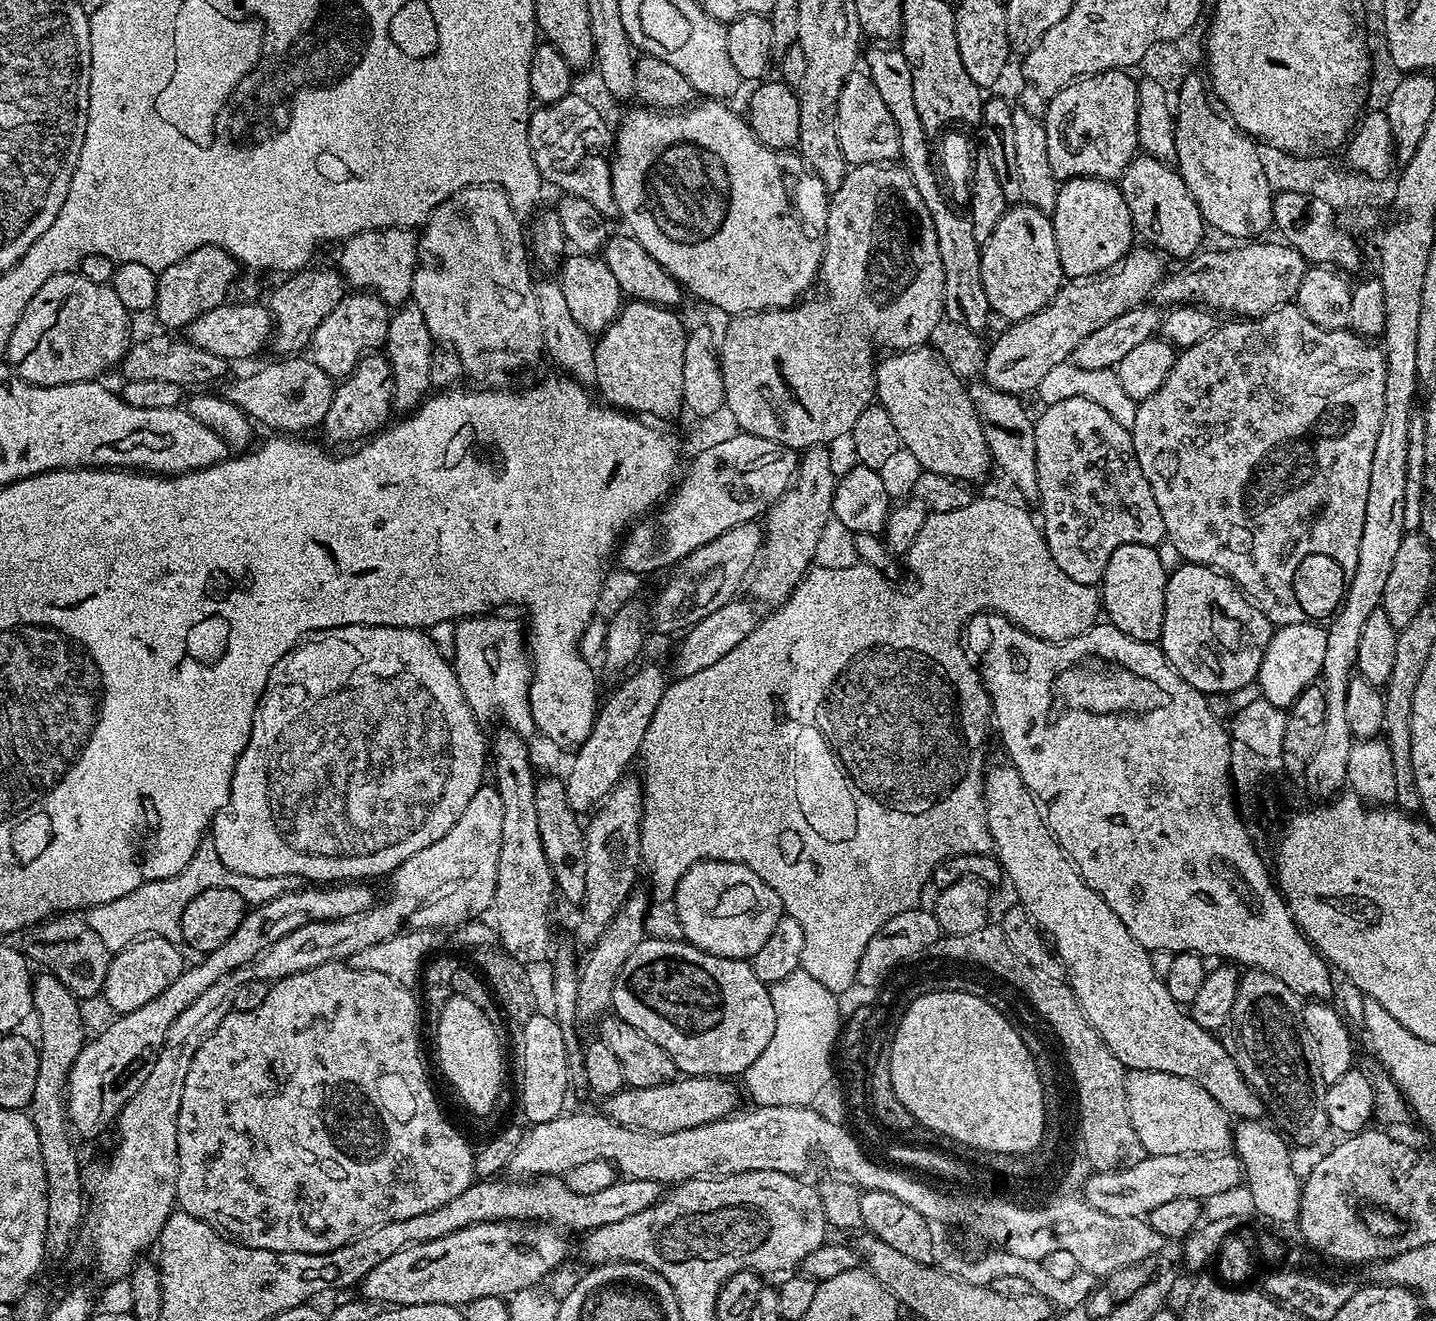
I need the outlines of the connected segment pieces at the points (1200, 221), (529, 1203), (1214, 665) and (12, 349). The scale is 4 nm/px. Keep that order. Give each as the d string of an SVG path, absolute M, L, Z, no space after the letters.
M1138 154L1119 176L1118 187L1122 198L1126 198L1135 235L1144 239L1141 241L1165 255L1192 256L1199 250L1206 225L1194 194L1190 194L1186 182L1171 163Z
M559 1175L541 1176L528 1183L518 1182L518 1212L520 1220L555 1222L557 1225L570 1224L574 1228L595 1230L610 1222L622 1222L622 1218L631 1218L634 1214L650 1210L661 1202L660 1192L662 1185L657 1180L620 1178L608 1184L606 1190L580 1195L568 1187Z
M1184 562L1168 573L1166 586L1166 610L1162 618L1162 634L1159 646L1174 671L1186 679L1188 676L1257 676L1256 636L1264 636L1264 623L1268 619L1253 608L1251 600L1237 588L1230 577L1204 564Z
M75 271L59 272L46 282L46 286L42 286L42 290L38 290L38 294L34 294L34 298L30 298L26 310L22 310L22 318L18 318L14 334L10 334L6 362L16 371L18 378L34 386L62 386L83 380L95 381L115 369L124 359L130 347L128 320L130 313L124 309L118 294L114 294L108 284L95 284Z

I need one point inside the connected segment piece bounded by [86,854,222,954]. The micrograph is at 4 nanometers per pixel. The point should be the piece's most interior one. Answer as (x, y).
(155, 909)

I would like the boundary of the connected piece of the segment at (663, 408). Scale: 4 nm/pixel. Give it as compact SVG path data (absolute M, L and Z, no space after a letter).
M637 299L628 303L621 307L610 326L595 337L595 387L600 388L599 395L613 408L672 416L684 403L683 358L689 333L671 307Z

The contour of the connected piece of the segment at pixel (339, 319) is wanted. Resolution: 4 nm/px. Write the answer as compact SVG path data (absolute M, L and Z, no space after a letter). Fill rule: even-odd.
M352 290L326 314L326 322L314 330L310 345L310 359L327 376L343 378L349 376L363 356L385 347L388 338L389 305L371 290Z

